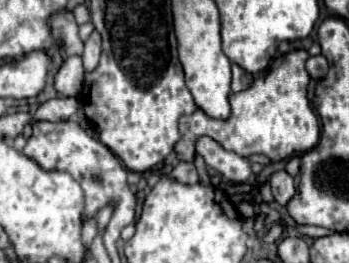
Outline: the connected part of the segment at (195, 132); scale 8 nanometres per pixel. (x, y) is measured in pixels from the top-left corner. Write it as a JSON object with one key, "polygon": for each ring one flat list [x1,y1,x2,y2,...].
{"polygon":[[305,49,289,51,287,55,277,57,265,75,253,81,253,85,241,93,231,95,231,117,227,121,209,119,201,109,179,119,181,141,175,145,175,151,181,161,193,161,195,141,201,135,209,135,219,141,227,151,235,151,241,157,253,153,263,153,271,161,281,161,293,155,301,155,313,149,319,141,319,121,307,101,309,75,305,71,305,61,309,53]]}

